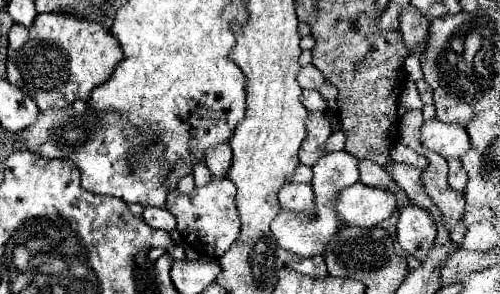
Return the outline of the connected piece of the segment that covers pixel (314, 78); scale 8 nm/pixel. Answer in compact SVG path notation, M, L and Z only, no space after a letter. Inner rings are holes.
M313 65L301 67L299 75L297 75L297 83L301 85L301 89L317 89L319 85L323 85L325 77L321 71L317 71Z

